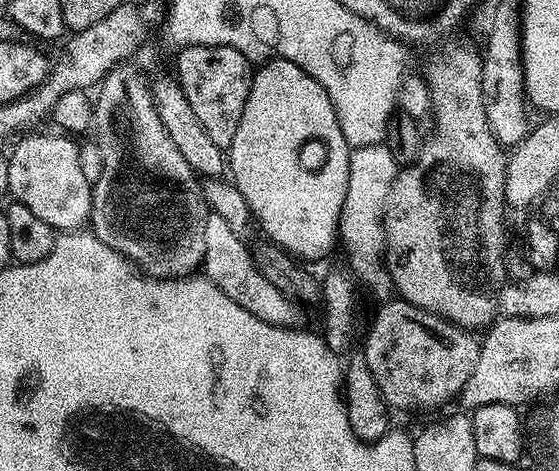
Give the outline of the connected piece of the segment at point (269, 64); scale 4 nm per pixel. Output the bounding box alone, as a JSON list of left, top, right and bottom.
[227,57,350,261]

